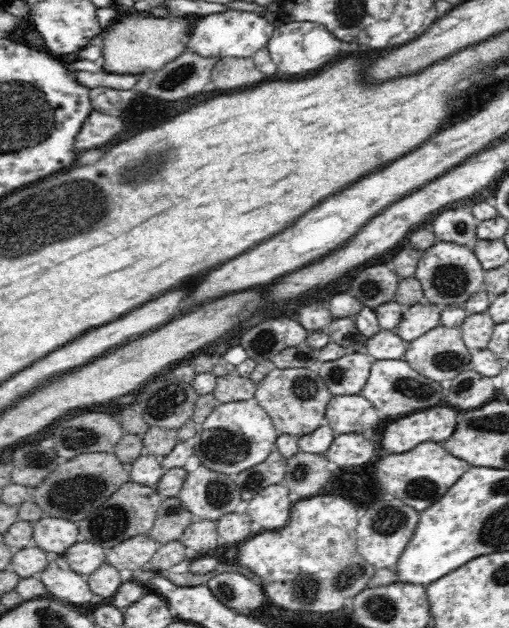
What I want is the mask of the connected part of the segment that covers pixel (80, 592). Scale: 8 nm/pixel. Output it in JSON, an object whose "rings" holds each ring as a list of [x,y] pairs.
{"rings":[[[64,555],[49,557],[47,567],[37,576],[43,582],[48,595],[65,599],[69,603],[99,603],[103,598],[91,592],[84,575],[75,573]]]}

